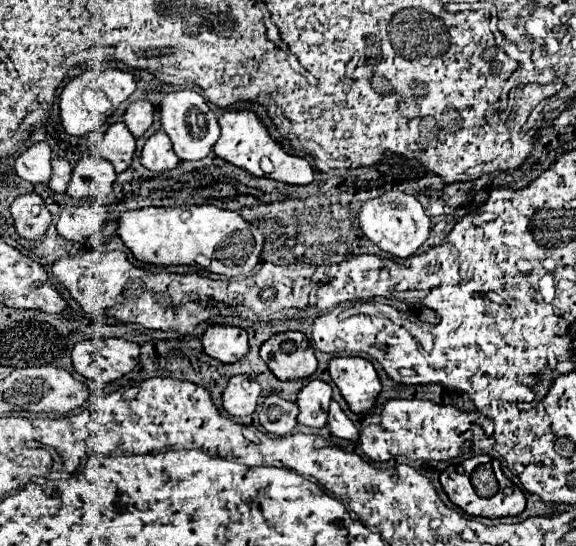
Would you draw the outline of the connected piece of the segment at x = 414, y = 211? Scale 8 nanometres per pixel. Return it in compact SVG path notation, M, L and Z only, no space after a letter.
M385 191L375 199L367 199L361 203L357 213L357 221L361 231L383 251L391 253L393 257L411 257L429 237L431 221L415 195L407 195L403 191Z

